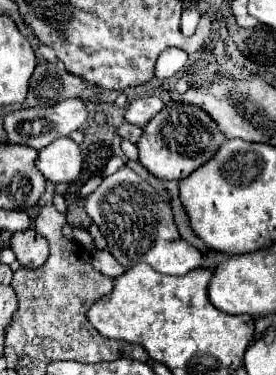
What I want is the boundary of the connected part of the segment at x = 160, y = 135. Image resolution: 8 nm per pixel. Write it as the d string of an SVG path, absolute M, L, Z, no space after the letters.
M172 102L146 124L144 134L136 142L138 162L160 180L182 180L200 168L206 160L210 160L220 144L224 142L224 134L218 130L216 122L198 106Z

